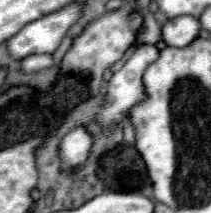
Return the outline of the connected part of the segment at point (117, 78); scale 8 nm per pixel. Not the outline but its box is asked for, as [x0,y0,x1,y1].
[99,46,159,126]

